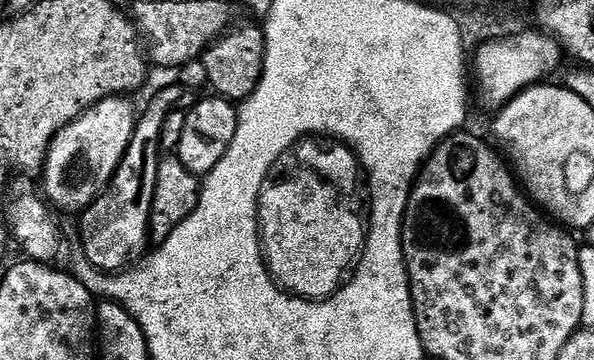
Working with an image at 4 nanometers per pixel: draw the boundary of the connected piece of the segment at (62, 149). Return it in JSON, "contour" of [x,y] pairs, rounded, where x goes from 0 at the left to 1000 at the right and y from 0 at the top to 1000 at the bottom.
{"contour":[[[215,269],[175,275],[96,375],[77,444],[77,542],[96,578],[116,575],[121,586],[135,586],[187,522],[202,450],[212,436],[229,375],[232,308],[229,314],[219,278]]]}

